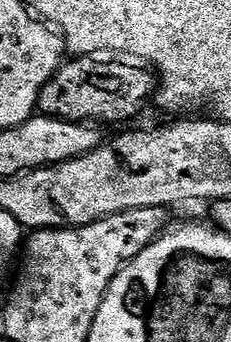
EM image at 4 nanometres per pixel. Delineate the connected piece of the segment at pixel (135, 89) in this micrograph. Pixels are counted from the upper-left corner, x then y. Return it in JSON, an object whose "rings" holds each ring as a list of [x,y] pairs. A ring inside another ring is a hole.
{"rings":[[[77,56],[69,61],[57,69],[39,96],[37,105],[44,117],[82,124],[129,122],[144,112],[145,105],[151,102],[159,85],[152,69],[140,65],[128,66],[125,60],[101,62],[105,60],[93,56]]]}

